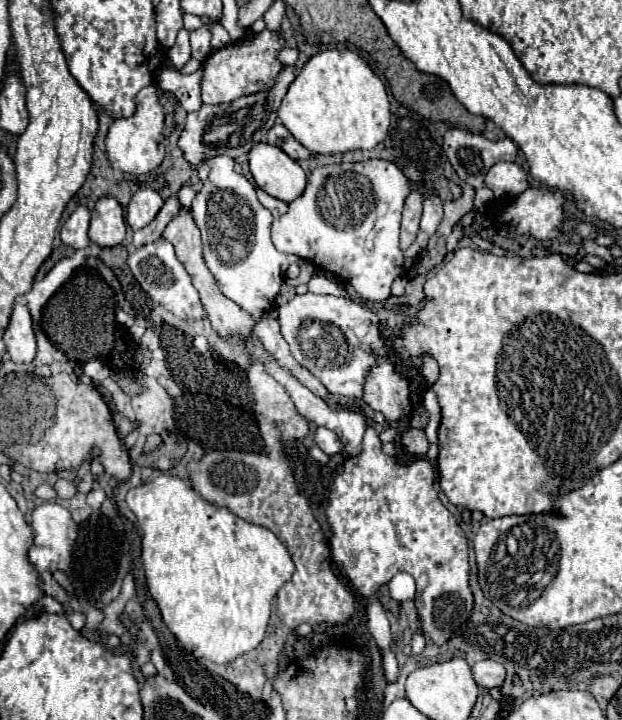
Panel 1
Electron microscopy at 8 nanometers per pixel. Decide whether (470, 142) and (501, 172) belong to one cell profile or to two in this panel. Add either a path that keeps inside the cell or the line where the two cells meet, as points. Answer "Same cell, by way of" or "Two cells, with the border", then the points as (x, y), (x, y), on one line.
Two cells, with the border (496, 200), (494, 192), (486, 185), (486, 175), (500, 161), (514, 162)

